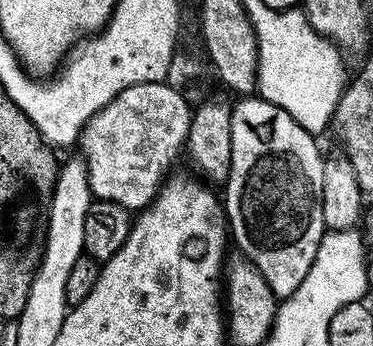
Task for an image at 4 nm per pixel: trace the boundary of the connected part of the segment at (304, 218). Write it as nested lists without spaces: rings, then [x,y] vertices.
[[[256,94],[237,100],[240,101],[232,104],[232,161],[228,179],[222,188],[224,189],[224,192],[222,191],[224,215],[228,218],[231,239],[240,247],[237,249],[246,259],[254,262],[254,266],[260,271],[262,278],[266,278],[266,286],[270,286],[272,293],[278,298],[283,298],[294,294],[294,290],[298,290],[298,286],[302,286],[302,278],[306,278],[306,274],[310,274],[310,266],[314,266],[314,254],[318,254],[318,246],[326,231],[322,218],[322,172],[325,157],[320,156],[320,148],[316,145],[317,137],[300,126],[282,106],[263,100]]]

